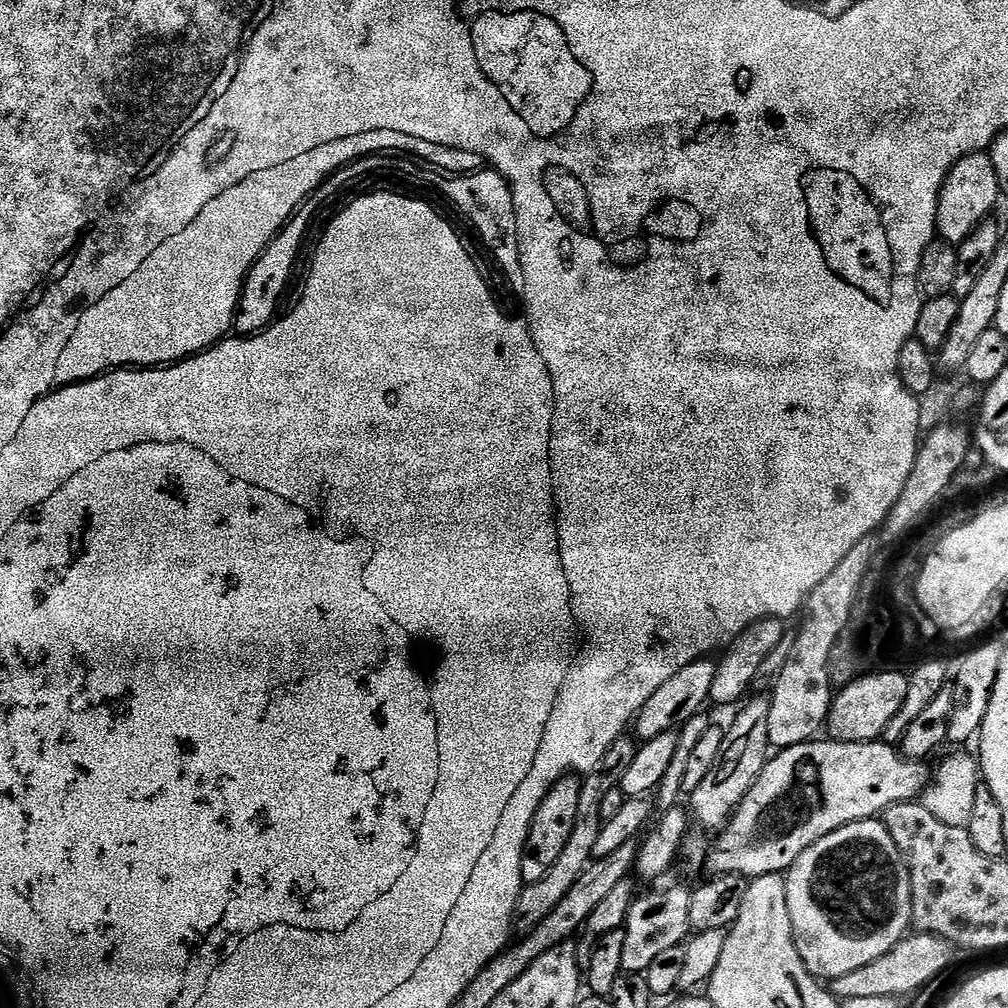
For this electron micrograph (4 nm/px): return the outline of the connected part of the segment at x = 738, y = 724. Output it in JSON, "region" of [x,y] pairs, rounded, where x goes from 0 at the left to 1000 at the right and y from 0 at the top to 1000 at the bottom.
{"region":[[[754,690],[748,694],[743,693],[741,697],[737,699],[739,700],[738,703],[735,704],[734,707],[730,710],[730,715],[726,718],[726,723],[723,721],[721,725],[718,727],[718,739],[716,740],[716,744],[714,745],[714,751],[710,753],[710,759],[704,764],[704,768],[700,768],[700,772],[696,772],[696,780],[692,780],[692,784],[688,784],[685,788],[685,794],[687,794],[687,806],[686,809],[688,811],[690,809],[690,813],[692,816],[695,817],[698,821],[710,821],[709,823],[717,823],[722,820],[725,813],[730,808],[730,802],[735,796],[740,792],[740,788],[744,784],[746,780],[748,780],[748,776],[752,772],[752,768],[756,768],[756,764],[758,763],[758,759],[762,757],[764,753],[764,741],[765,738],[763,736],[763,708],[764,708],[764,700],[765,700],[765,693],[763,691]]]}

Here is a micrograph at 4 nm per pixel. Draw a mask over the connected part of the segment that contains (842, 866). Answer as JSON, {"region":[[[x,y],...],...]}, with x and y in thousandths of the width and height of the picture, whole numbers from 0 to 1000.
{"region":[[[869,812],[852,813],[846,817],[835,819],[823,827],[819,827],[819,831],[808,835],[808,839],[801,841],[786,856],[786,860],[780,866],[780,895],[784,903],[784,915],[786,916],[786,926],[790,932],[792,946],[802,960],[802,965],[814,974],[830,972],[835,970],[835,966],[844,966],[847,962],[852,962],[855,958],[867,954],[867,950],[875,950],[875,946],[882,944],[892,933],[896,933],[898,929],[902,928],[905,916],[905,884],[903,883],[901,860],[897,857],[897,848],[891,843],[887,831],[883,831],[877,816]]]}

